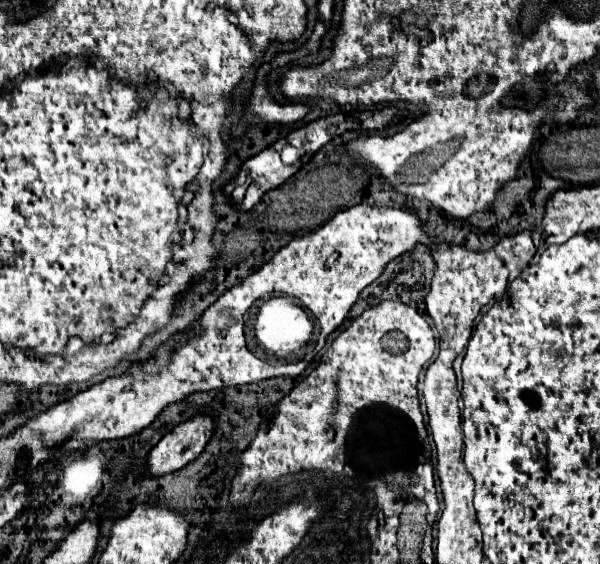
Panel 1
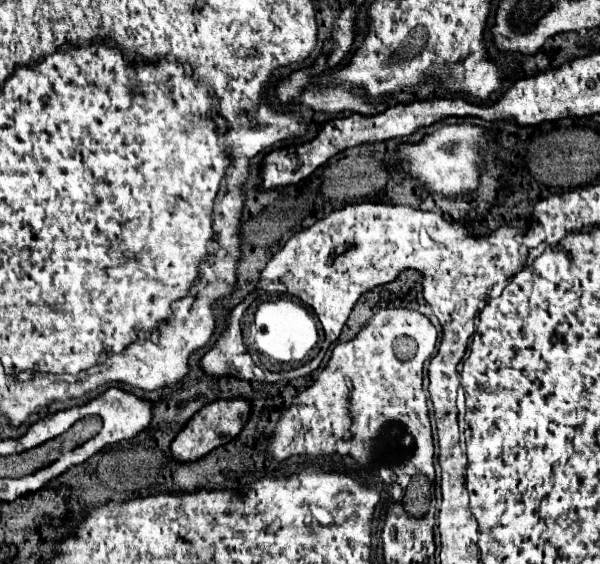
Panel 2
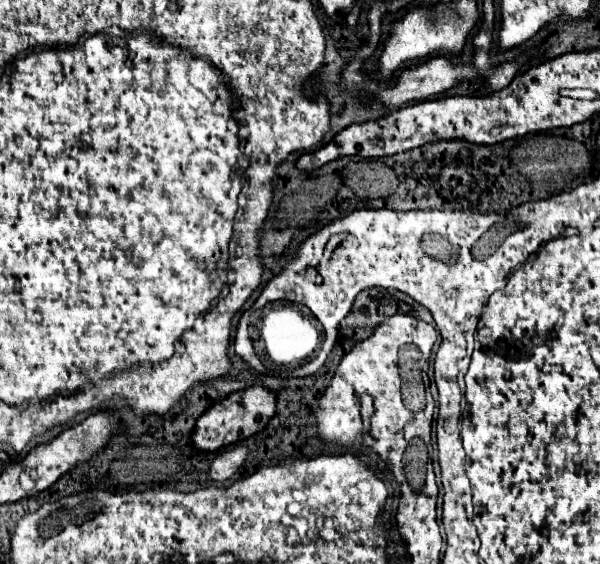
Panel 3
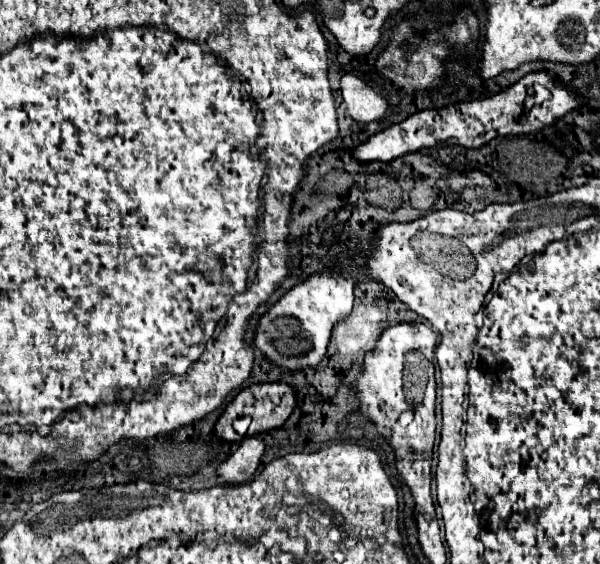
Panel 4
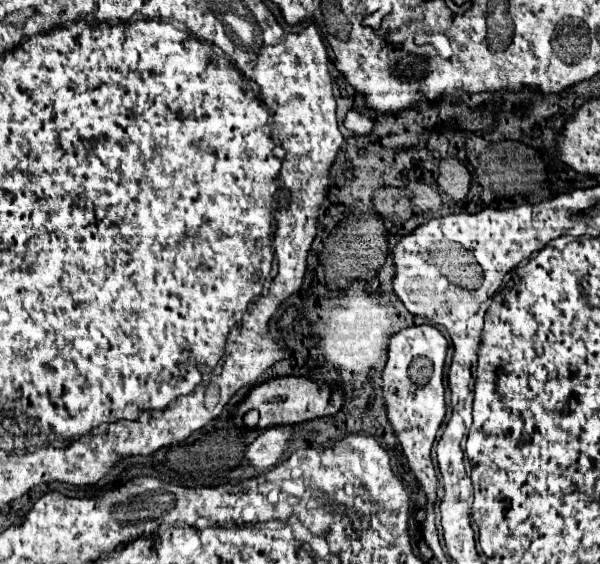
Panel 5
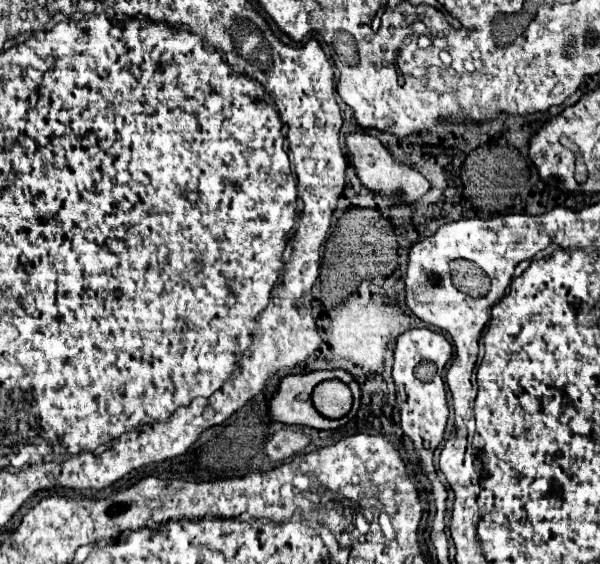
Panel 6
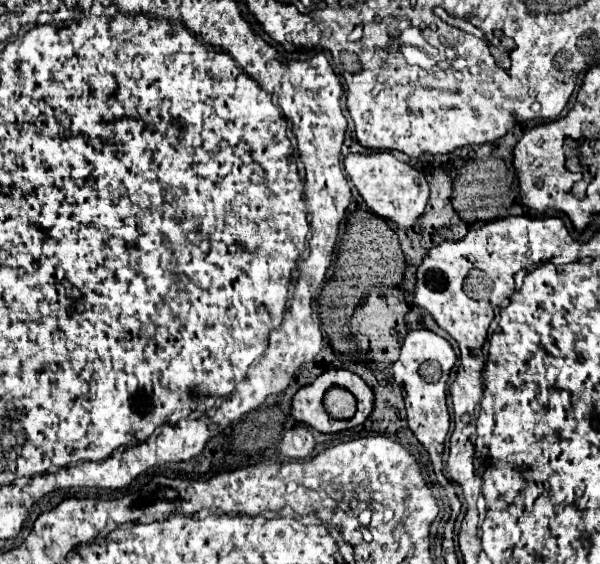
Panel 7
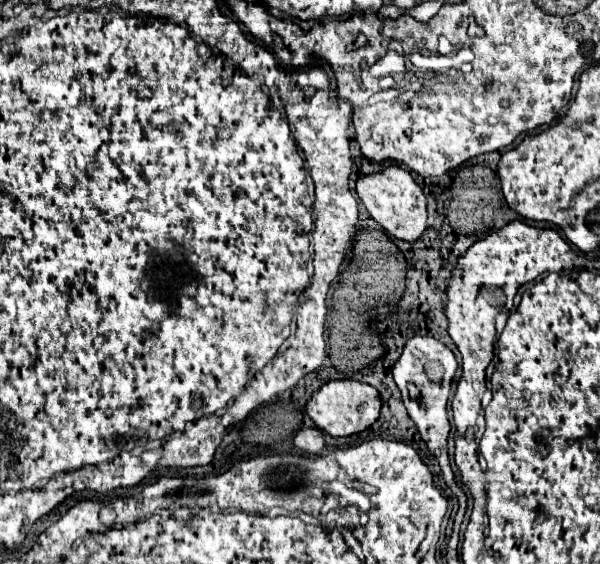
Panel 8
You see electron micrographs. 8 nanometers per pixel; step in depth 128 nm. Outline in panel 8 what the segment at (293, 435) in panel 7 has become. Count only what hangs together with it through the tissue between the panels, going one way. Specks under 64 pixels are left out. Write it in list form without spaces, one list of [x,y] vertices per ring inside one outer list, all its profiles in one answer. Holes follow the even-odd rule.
[[[302,428],[296,436],[294,436],[294,446],[300,452],[306,452],[310,456],[316,456],[322,452],[324,448],[324,432],[320,428]]]

